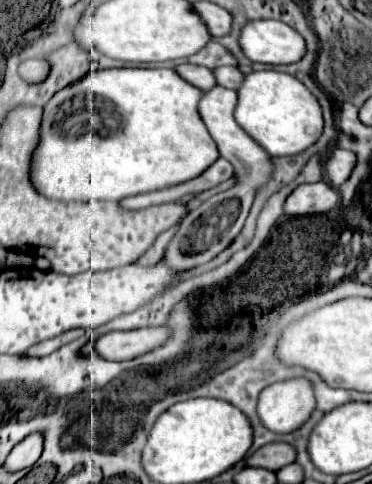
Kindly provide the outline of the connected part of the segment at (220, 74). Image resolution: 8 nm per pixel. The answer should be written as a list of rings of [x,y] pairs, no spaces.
[[[220,66],[212,72],[214,72],[214,78],[216,78],[216,84],[224,86],[224,88],[236,90],[236,88],[240,88],[240,82],[244,80],[244,74],[234,66]]]

